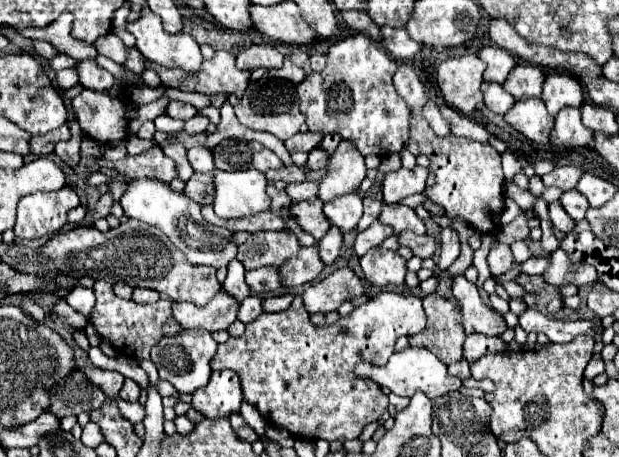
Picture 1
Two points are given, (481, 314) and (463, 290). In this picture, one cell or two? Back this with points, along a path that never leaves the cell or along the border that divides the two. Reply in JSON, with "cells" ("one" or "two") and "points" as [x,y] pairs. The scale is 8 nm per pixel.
{"cells":"one","points":[[474,302]]}

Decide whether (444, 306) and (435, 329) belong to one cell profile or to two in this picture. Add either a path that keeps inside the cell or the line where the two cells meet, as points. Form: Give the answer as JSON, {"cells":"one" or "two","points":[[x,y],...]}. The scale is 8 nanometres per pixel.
{"cells":"one","points":[[441,318]]}

